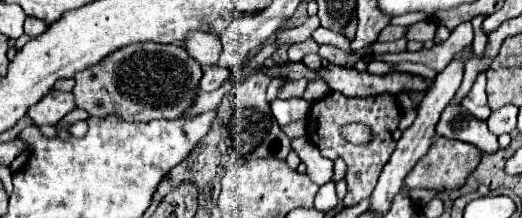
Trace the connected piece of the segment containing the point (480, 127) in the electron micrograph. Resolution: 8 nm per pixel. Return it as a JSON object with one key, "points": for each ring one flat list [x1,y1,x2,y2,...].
{"points":[[449,104,443,110,443,114,435,126,435,134,469,142,469,144,481,148,483,152,499,150,497,136,493,132,489,132,487,122,469,114,461,104]]}

